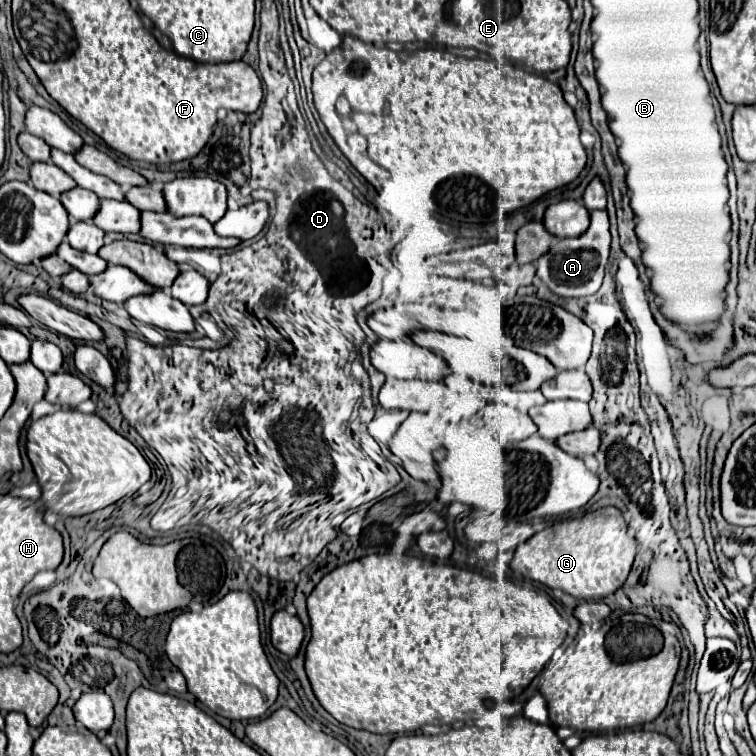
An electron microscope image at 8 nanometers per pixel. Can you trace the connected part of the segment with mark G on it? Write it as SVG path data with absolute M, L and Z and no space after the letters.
M600 508L580 518L562 520L536 532L514 550L510 568L548 588L558 588L580 600L598 600L614 594L632 568L636 540L628 536L626 522L618 508Z

